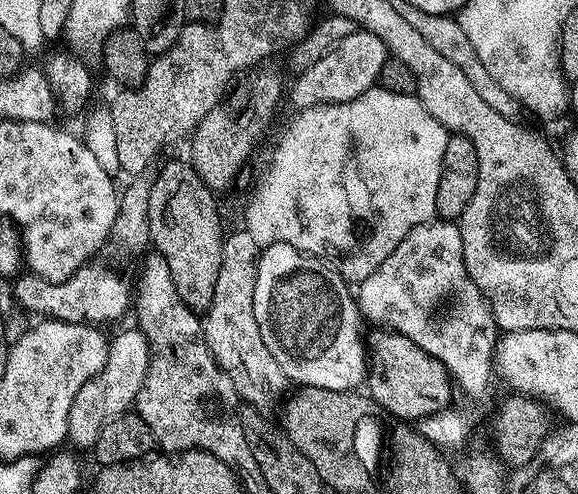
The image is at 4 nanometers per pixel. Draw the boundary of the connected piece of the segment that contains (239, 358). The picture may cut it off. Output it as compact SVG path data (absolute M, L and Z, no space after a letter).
M247 229L233 231L224 236L221 244L219 279L215 281L215 295L203 315L205 344L211 349L217 364L231 377L238 396L246 404L269 403L287 386L279 361L271 357L271 349L263 345L259 321L255 321L255 277L259 248L255 237Z

